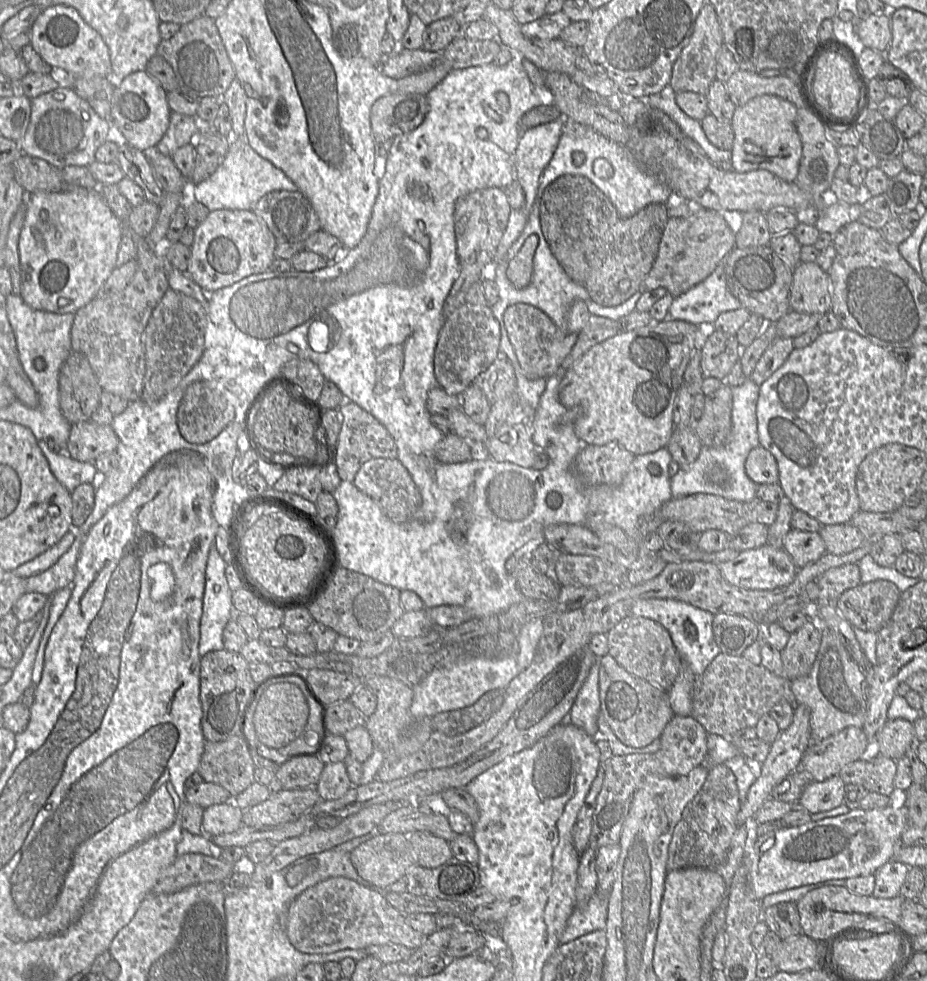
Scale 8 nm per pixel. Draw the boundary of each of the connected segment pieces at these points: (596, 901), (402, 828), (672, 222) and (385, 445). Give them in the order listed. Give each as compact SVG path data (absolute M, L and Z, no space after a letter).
M596 890L585 906L575 908L561 935L560 944L596 930L606 931L609 897Z
M403 804L387 815L379 824L377 833L408 835L417 830L428 831L448 842L459 835L450 827L446 816L432 812L425 805L415 804Z
M700 209L687 217L670 217L657 257L638 292L665 288L670 295L678 297L713 273L735 247L735 234L721 212Z
M345 400L338 408L342 426L336 450L336 465L342 481L353 482L361 466L371 459L398 458L398 449L387 428L372 414L351 400Z

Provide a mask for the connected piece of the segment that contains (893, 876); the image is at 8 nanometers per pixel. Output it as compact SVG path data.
M895 860L886 862L874 873L875 887L872 895L883 899L899 896L909 868L906 864Z

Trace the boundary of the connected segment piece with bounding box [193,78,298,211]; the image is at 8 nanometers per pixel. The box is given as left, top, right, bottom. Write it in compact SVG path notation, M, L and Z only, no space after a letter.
M235 78L232 81L223 94L222 100L227 104L232 117L232 131L225 136L229 140L230 148L214 173L194 186L195 200L205 205L210 211L219 209L253 210L258 200L271 191L297 190L297 186L282 170L260 156L249 145L244 128L246 93L238 79Z

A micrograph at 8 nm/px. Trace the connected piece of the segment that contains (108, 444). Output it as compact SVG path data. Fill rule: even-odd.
M90 419L72 424L67 447L73 459L94 463L100 455L116 452L118 443L111 425L97 424Z

